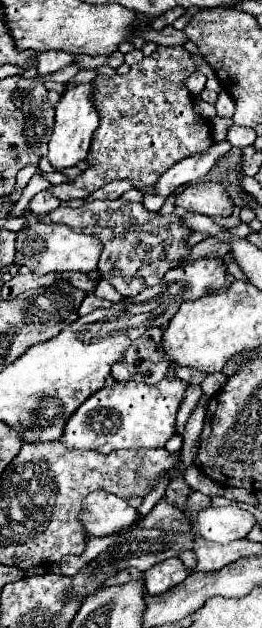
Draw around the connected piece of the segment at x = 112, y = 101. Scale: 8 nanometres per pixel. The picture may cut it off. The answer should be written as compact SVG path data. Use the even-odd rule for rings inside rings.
M159 46L155 55L145 57L125 75L97 75L93 79L95 93L91 101L99 111L99 127L93 133L87 155L91 167L75 181L51 187L53 195L61 201L87 199L93 191L115 179L129 179L141 189L143 185L153 185L161 173L185 157L205 153L213 145L211 127L195 113L191 93L185 87L185 79L195 69L191 53L183 46Z

